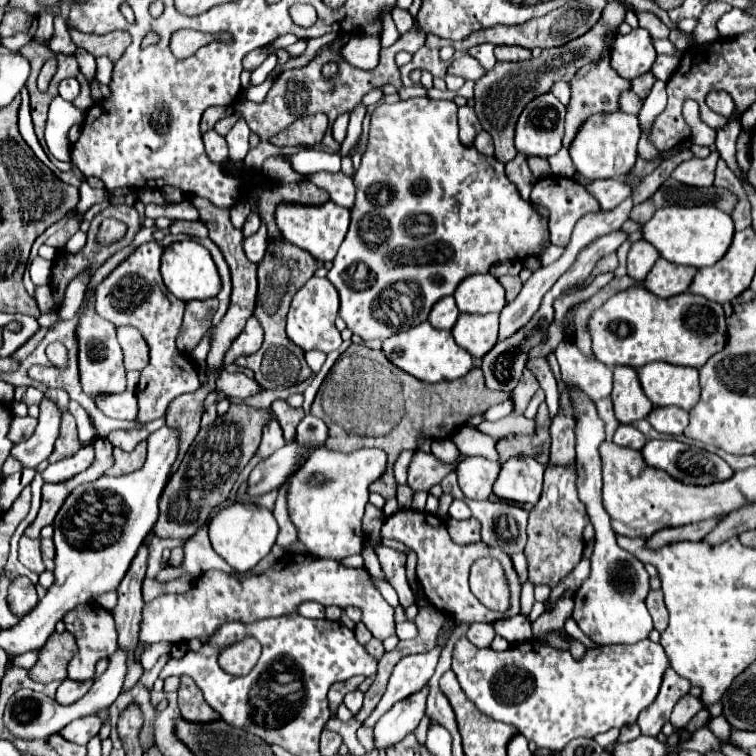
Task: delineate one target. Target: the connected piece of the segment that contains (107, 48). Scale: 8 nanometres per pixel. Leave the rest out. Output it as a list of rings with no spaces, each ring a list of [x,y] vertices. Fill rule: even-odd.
[[[70,31],[72,35],[72,41],[78,45],[78,47],[84,47],[88,53],[92,53],[94,57],[100,57],[100,55],[108,55],[112,61],[118,61],[124,53],[124,49],[130,45],[132,37],[128,31],[114,31],[112,35],[102,35],[102,37],[96,37],[96,35],[82,35],[78,31]]]

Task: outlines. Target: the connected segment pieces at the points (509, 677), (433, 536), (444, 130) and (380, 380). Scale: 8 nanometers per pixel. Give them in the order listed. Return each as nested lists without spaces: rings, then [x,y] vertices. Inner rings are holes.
[[[466,637],[458,639],[452,655],[452,671],[456,673],[464,693],[476,707],[496,721],[510,723],[520,729],[520,733],[534,741],[538,747],[548,747],[562,751],[566,743],[576,737],[596,737],[612,727],[624,727],[636,723],[636,717],[646,709],[658,695],[662,675],[668,667],[666,653],[660,643],[642,639],[634,645],[598,647],[588,649],[582,661],[574,661],[570,651],[554,651],[554,647],[544,647],[538,641],[524,641],[498,653],[488,649],[478,649]]]
[[[402,509],[398,513],[394,513],[392,517],[388,517],[380,529],[382,537],[386,539],[396,539],[402,541],[404,545],[408,545],[410,549],[416,551],[418,555],[418,567],[416,567],[416,575],[418,581],[422,585],[422,591],[426,595],[426,599],[438,607],[442,613],[450,615],[458,625],[472,625],[472,623],[494,623],[498,619],[504,619],[502,613],[490,611],[486,607],[482,607],[482,603],[478,603],[478,599],[472,595],[470,587],[468,587],[468,573],[470,573],[470,565],[478,559],[478,557],[496,557],[502,565],[504,571],[508,575],[508,581],[512,583],[512,609],[506,613],[508,617],[514,617],[520,613],[520,579],[518,573],[512,565],[512,559],[508,553],[504,553],[502,549],[494,549],[488,547],[486,543],[474,543],[474,545],[456,545],[448,531],[446,531],[446,523],[436,517],[430,515],[426,511],[412,511],[412,509]]]
[[[414,97],[414,99],[406,99],[406,101],[398,101],[394,105],[378,105],[370,117],[370,139],[366,145],[366,151],[362,155],[362,165],[354,175],[354,185],[356,185],[356,205],[352,207],[352,221],[350,221],[350,229],[348,235],[344,239],[344,243],[340,245],[334,265],[328,271],[328,279],[330,283],[338,289],[340,293],[340,317],[346,321],[348,329],[356,335],[360,335],[364,341],[370,339],[388,339],[394,333],[400,333],[412,325],[418,325],[422,321],[426,321],[432,305],[446,297],[452,295],[454,289],[458,287],[458,283],[474,273],[488,273],[488,269],[494,263],[500,261],[514,261],[514,259],[526,259],[532,255],[538,255],[542,251],[542,243],[548,239],[548,225],[546,221],[520,197],[516,185],[506,177],[504,173],[504,165],[494,161],[494,159],[486,159],[484,155],[478,155],[478,151],[474,151],[474,147],[462,147],[462,143],[458,141],[458,121],[456,121],[456,103],[454,101],[436,101],[430,97]],[[386,289],[392,289],[396,293],[406,293],[412,303],[414,303],[414,315],[406,317],[406,321],[392,321],[380,307],[380,299],[382,293],[386,293]]]
[[[350,345],[338,357],[324,383],[320,385],[310,413],[328,425],[328,449],[356,451],[362,447],[378,447],[386,451],[386,471],[378,481],[370,485],[370,491],[380,493],[384,499],[390,499],[396,495],[392,465],[400,451],[416,449],[418,433],[424,433],[432,439],[448,439],[466,425],[470,415],[482,413],[494,403],[496,391],[490,391],[484,385],[482,371],[474,369],[466,377],[460,377],[456,381],[440,381],[436,385],[428,385],[410,375],[404,375],[404,371],[398,371],[394,365],[390,365],[390,361],[386,361],[380,351],[362,345]]]

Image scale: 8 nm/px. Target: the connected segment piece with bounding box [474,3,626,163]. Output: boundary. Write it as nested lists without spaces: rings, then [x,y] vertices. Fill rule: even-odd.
[[[608,3],[606,9],[602,11],[600,21],[582,37],[572,39],[560,47],[544,49],[540,57],[530,57],[528,61],[518,61],[518,63],[504,63],[498,61],[494,69],[486,71],[474,85],[474,111],[482,123],[482,127],[492,135],[494,147],[496,147],[496,159],[506,163],[508,159],[516,157],[516,147],[514,147],[514,127],[516,121],[522,113],[522,109],[536,97],[548,93],[556,81],[570,81],[574,73],[588,65],[588,63],[598,63],[602,57],[602,51],[612,47],[608,37],[618,35],[618,27],[624,21],[626,7],[620,3]]]

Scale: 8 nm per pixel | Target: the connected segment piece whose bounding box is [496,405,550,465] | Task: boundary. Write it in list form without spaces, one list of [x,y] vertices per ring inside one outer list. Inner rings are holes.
[[[542,405],[536,413],[536,433],[534,435],[512,435],[512,437],[502,437],[496,441],[496,451],[500,455],[500,463],[514,455],[530,455],[534,459],[544,459],[538,461],[546,465],[548,453],[550,453],[550,417],[546,411],[546,405]]]

